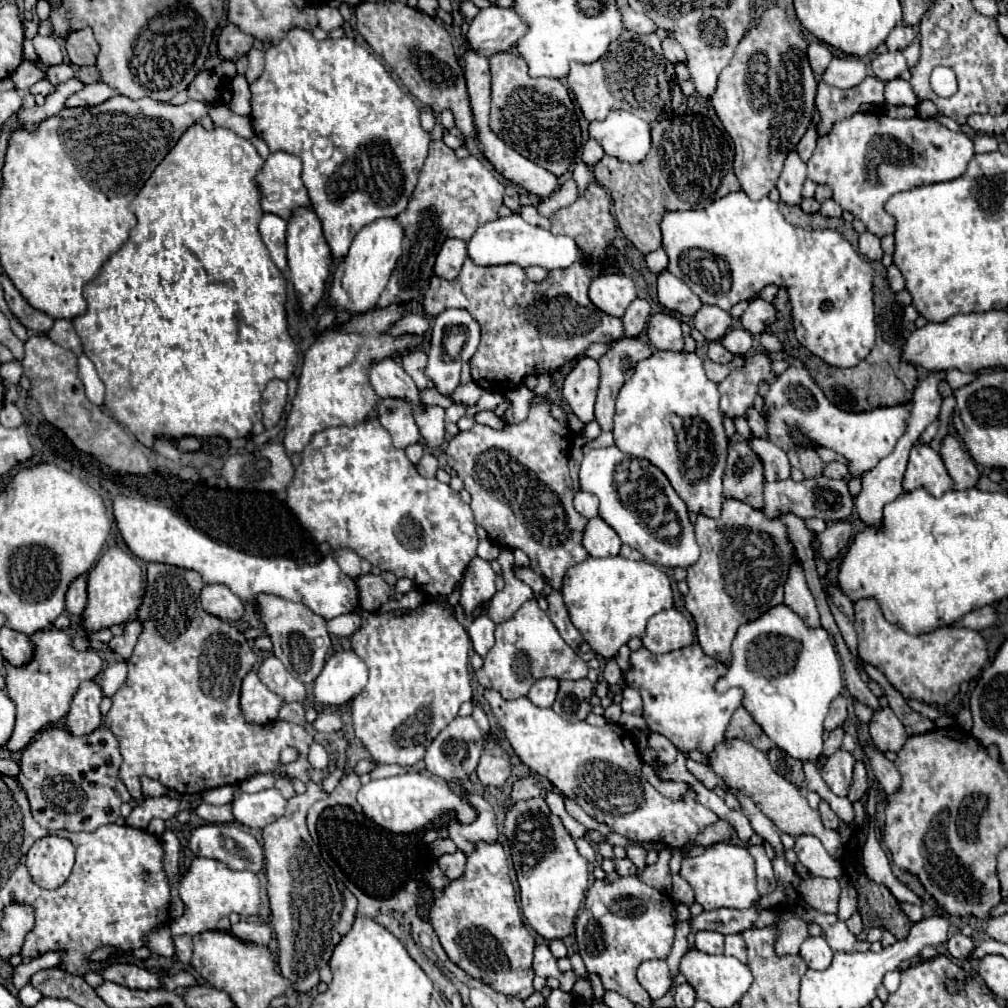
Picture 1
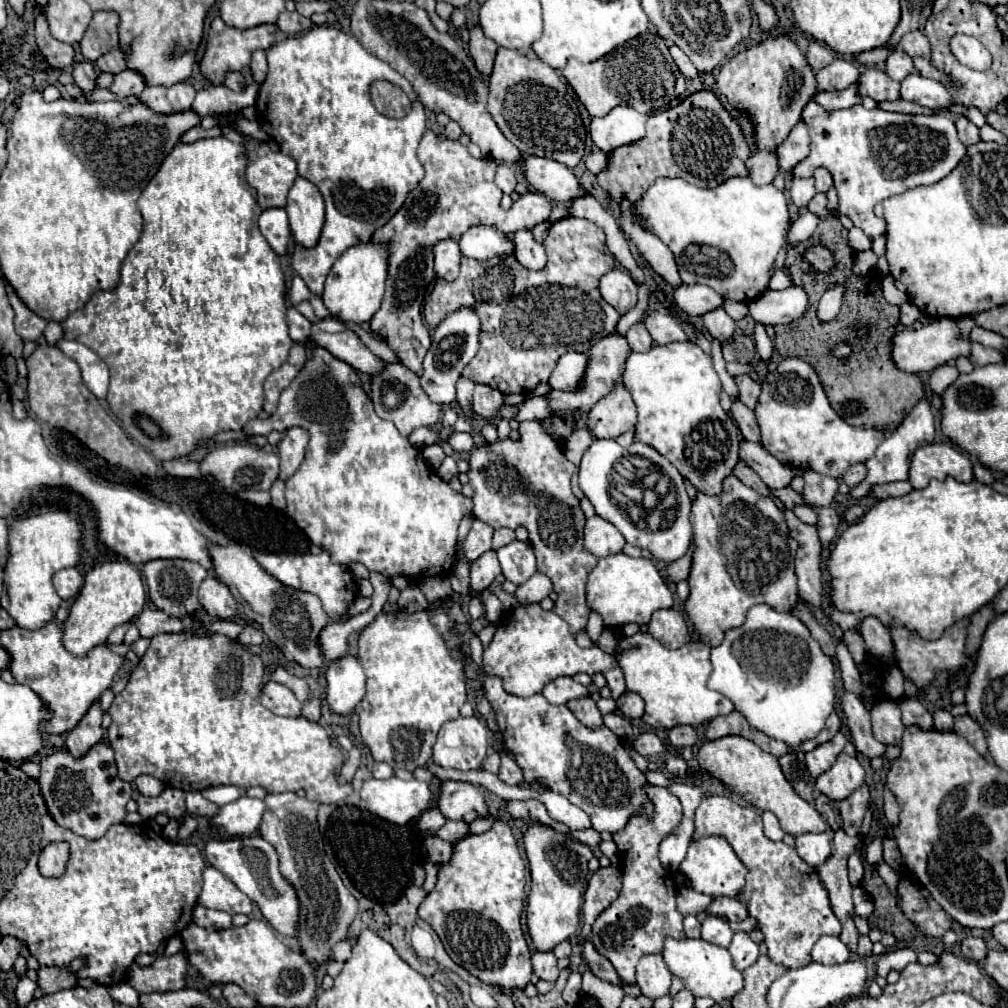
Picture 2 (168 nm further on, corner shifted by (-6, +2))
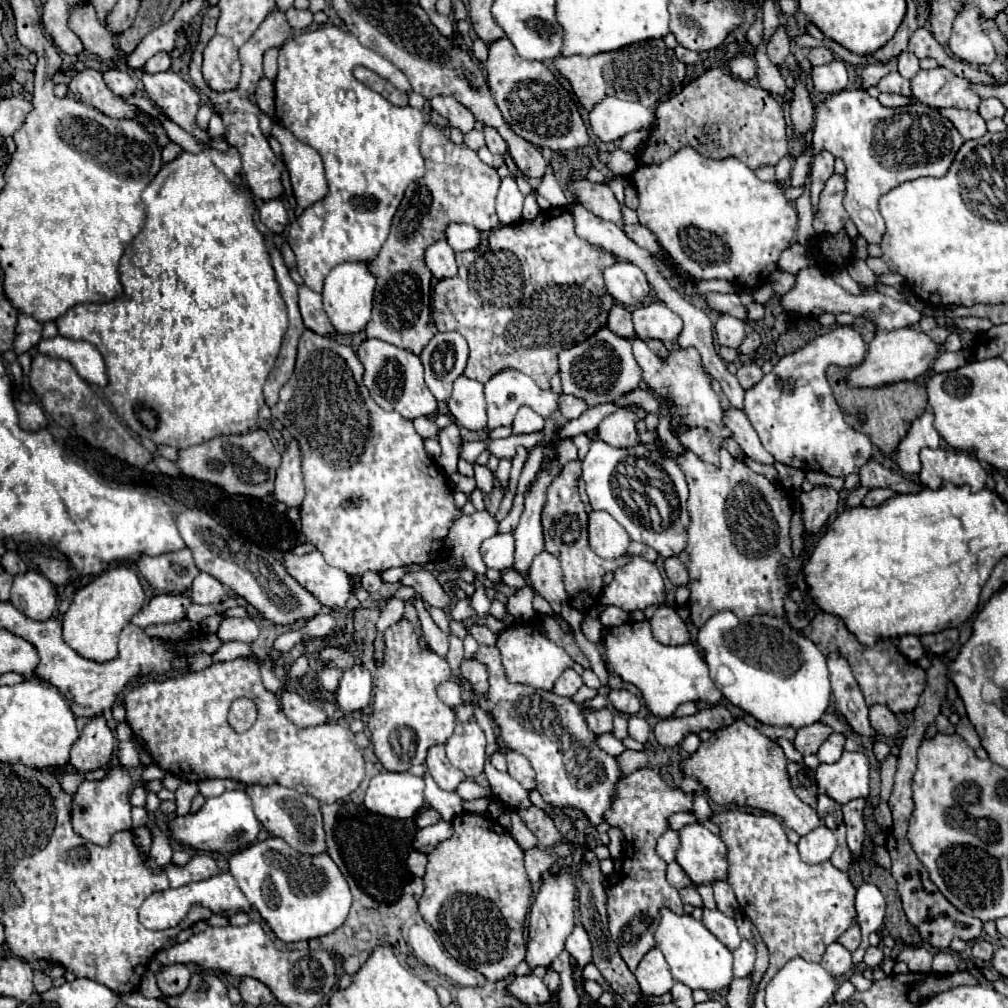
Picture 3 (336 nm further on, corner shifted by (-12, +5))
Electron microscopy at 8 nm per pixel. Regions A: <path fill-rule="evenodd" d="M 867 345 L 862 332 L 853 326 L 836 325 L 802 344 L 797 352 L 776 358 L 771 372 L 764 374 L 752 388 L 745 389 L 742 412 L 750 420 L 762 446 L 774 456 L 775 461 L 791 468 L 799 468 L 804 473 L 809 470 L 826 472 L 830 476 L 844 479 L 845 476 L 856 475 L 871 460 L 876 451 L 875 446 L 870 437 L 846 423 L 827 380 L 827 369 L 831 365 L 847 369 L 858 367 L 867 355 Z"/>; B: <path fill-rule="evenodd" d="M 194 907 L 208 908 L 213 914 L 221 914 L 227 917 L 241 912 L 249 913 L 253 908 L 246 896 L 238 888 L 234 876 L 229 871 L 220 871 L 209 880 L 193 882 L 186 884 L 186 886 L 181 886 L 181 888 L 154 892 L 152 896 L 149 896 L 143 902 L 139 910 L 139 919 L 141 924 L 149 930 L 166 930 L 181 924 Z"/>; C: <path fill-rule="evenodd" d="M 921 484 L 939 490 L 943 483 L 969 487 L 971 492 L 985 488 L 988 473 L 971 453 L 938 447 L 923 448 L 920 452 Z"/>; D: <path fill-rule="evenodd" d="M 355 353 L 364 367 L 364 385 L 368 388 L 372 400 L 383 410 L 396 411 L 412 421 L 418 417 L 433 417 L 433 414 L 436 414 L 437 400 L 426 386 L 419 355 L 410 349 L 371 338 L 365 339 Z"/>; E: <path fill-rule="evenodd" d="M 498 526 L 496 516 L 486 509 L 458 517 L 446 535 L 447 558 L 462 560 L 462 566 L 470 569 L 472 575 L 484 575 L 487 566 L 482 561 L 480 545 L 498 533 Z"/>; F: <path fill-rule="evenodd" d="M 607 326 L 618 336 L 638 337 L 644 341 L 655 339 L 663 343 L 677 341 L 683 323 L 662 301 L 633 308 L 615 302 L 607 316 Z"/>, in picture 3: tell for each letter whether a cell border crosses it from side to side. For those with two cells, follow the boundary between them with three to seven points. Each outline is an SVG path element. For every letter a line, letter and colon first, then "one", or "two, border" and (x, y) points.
A: one
B: one
C: one
D: one
E: one
F: two, border (631, 308), (631, 320), (636, 336)

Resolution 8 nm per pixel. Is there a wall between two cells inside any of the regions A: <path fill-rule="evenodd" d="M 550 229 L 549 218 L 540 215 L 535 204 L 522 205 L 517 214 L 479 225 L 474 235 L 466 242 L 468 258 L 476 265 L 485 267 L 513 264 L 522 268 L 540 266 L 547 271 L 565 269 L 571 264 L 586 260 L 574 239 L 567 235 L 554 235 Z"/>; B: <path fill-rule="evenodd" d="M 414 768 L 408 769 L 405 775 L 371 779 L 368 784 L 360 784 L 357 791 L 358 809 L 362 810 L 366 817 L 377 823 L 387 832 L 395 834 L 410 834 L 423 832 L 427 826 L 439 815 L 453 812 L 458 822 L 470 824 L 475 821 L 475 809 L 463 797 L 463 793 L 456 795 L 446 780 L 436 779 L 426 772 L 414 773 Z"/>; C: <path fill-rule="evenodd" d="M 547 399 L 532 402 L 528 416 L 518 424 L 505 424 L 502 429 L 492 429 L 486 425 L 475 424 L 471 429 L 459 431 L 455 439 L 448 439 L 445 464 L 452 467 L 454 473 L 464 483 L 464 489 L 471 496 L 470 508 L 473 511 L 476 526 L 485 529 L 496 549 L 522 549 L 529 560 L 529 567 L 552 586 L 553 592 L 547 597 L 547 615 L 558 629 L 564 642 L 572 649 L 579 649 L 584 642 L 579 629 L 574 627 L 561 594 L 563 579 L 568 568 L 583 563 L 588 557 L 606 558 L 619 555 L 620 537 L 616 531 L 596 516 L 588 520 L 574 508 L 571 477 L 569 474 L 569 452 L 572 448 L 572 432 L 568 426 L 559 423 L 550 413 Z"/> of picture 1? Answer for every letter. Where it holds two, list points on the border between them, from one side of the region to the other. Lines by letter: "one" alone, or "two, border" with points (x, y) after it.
A: two, border (517, 213), (523, 220), (549, 230)
B: one
C: two, border (589, 520), (583, 529), (581, 544), (591, 555)

